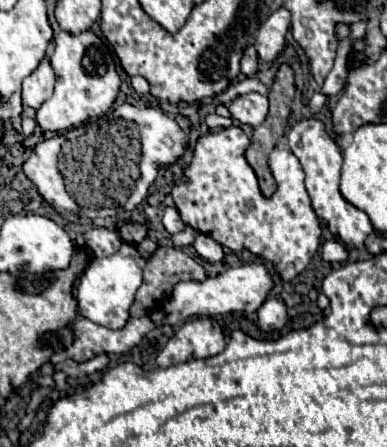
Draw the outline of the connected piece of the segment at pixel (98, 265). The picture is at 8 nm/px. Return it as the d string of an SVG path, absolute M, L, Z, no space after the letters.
M122 244L120 250L106 258L94 258L78 284L78 308L80 314L96 324L102 324L112 330L124 328L130 318L130 306L134 302L136 290L142 284L144 258L132 244Z

